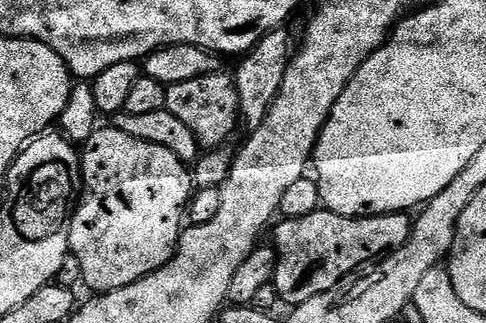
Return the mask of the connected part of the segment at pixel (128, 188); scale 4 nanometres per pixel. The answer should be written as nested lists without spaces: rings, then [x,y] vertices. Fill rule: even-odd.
[[[97,128],[90,136],[88,142],[83,143],[82,169],[82,193],[72,215],[72,223],[69,225],[68,249],[71,254],[78,256],[78,264],[82,264],[83,285],[85,287],[89,286],[92,292],[107,292],[118,288],[126,288],[130,284],[150,276],[155,270],[166,265],[174,256],[176,245],[180,242],[180,235],[186,226],[186,211],[194,193],[192,175],[186,163],[178,160],[178,156],[174,152],[170,152],[170,148],[162,148],[158,144],[150,144],[146,140],[135,138],[115,128],[109,128],[109,130]]]

